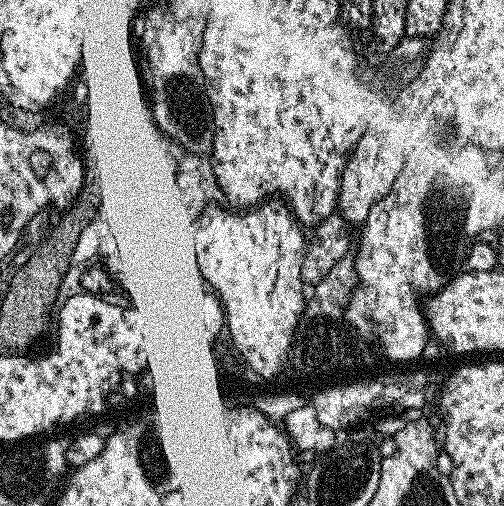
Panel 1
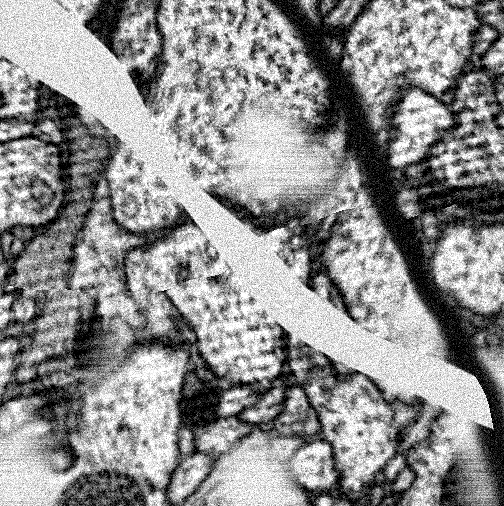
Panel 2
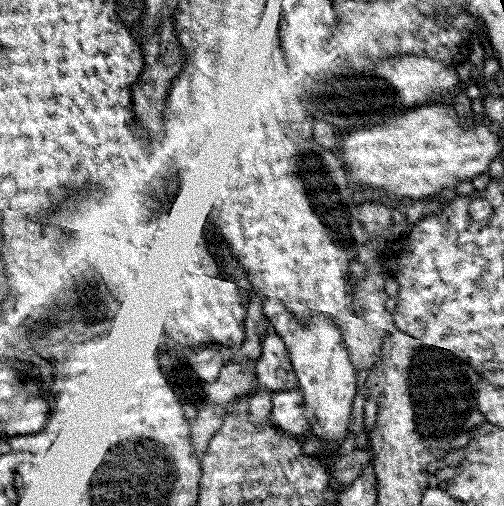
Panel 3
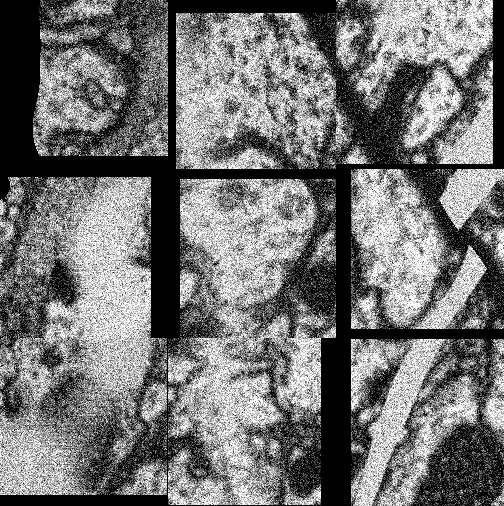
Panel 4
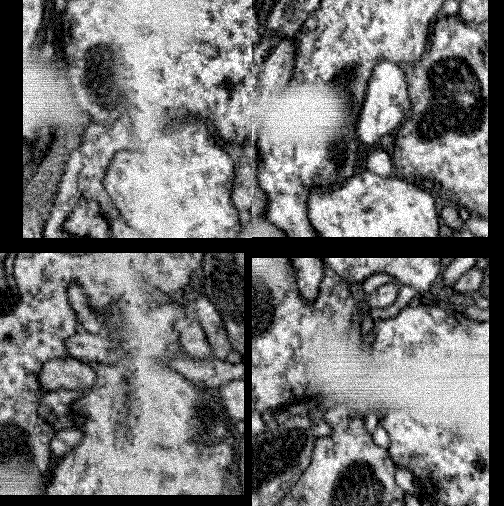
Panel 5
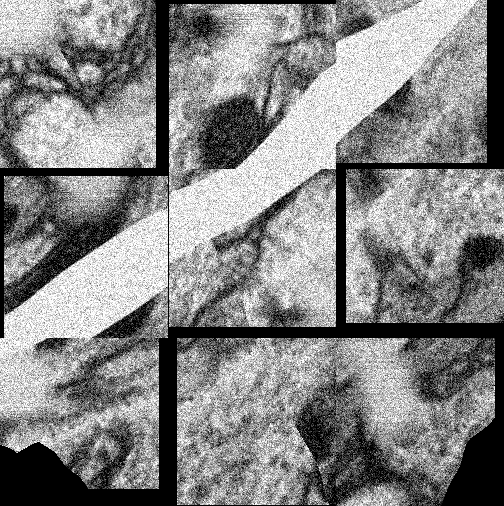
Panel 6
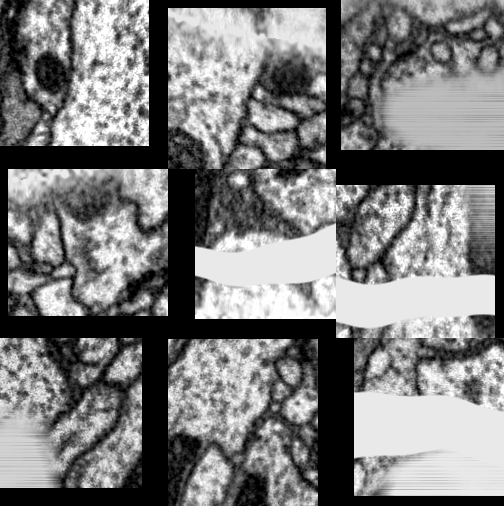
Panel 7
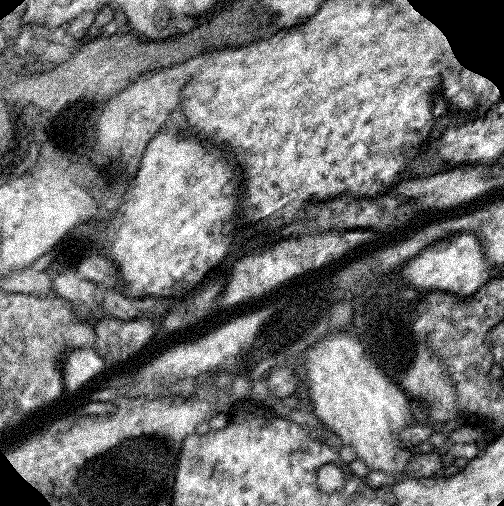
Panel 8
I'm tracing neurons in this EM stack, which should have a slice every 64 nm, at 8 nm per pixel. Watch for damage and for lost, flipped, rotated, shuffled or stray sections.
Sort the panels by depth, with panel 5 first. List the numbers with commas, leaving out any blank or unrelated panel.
5, 1, 6, 7, 4, 2, 8, 3

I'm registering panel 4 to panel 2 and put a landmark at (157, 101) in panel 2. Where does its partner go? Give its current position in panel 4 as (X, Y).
(202, 47)

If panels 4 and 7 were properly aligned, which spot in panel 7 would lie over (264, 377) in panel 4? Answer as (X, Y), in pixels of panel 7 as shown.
(61, 283)

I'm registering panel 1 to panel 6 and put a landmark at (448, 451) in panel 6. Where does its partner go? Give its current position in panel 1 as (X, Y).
(2, 161)

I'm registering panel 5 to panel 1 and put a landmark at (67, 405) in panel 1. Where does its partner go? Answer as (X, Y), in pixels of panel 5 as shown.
(39, 355)

